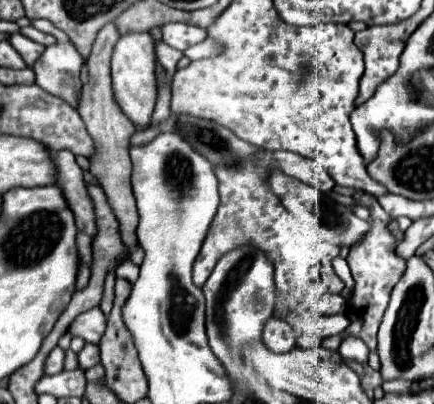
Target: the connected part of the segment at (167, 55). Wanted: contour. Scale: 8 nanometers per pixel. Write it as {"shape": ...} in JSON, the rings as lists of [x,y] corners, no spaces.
{"shape":[[[163,40],[155,44],[155,52],[157,52],[157,60],[159,60],[159,64],[165,68],[165,72],[167,72],[169,76],[173,76],[173,74],[175,74],[175,64],[177,64],[177,60],[179,60],[183,54],[181,54],[179,50],[167,46]]]}

